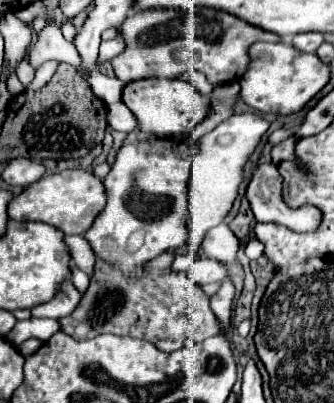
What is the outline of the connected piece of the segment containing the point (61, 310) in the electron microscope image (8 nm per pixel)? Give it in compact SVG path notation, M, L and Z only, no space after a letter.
M65 282L63 290L53 300L43 302L41 306L35 306L31 314L37 318L65 318L77 308L79 300L81 300L81 294L77 292L77 288L71 282Z

